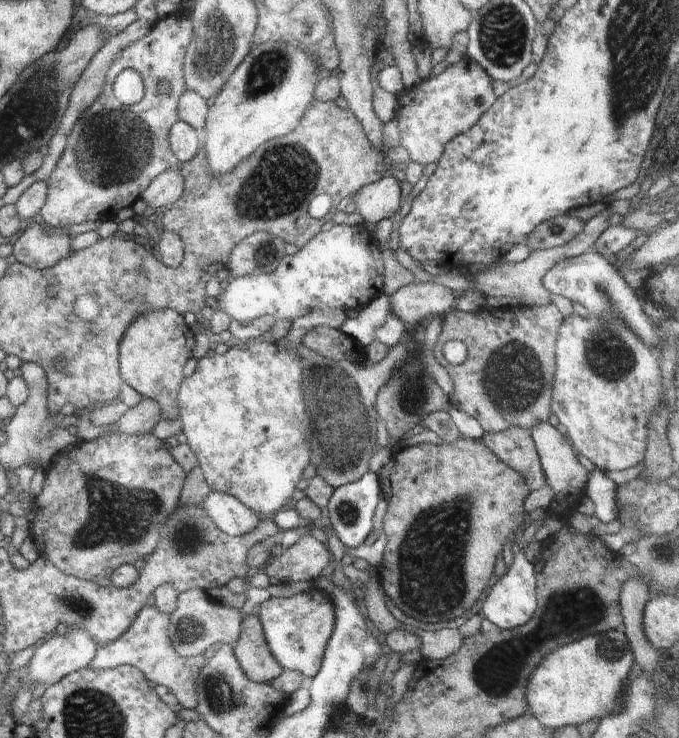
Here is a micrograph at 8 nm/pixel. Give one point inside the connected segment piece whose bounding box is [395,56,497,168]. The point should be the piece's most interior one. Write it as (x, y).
(429, 115)

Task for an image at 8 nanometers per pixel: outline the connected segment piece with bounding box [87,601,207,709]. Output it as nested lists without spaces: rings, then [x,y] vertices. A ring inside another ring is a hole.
[[[150,601],[140,609],[132,626],[112,642],[100,645],[96,651],[90,666],[99,671],[100,669],[113,669],[120,665],[130,665],[143,672],[143,675],[162,686],[166,686],[174,693],[182,709],[196,709],[197,700],[196,685],[199,670],[207,663],[202,655],[196,657],[181,657],[171,645],[167,636],[169,614],[159,611]]]

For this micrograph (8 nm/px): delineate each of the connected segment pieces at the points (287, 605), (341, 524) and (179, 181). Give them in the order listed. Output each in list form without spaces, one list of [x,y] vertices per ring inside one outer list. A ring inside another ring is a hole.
[[[313,585],[292,597],[270,597],[258,606],[256,614],[262,622],[270,652],[283,670],[298,671],[308,680],[316,676],[334,626],[331,598]]]
[[[368,472],[360,480],[353,483],[346,483],[333,489],[333,493],[328,501],[330,524],[336,536],[346,547],[356,548],[364,544],[367,536],[373,532],[372,517],[378,504],[378,494],[380,494],[380,482],[377,474]]]
[[[178,168],[161,172],[146,187],[141,198],[147,206],[171,208],[184,192],[185,180]]]

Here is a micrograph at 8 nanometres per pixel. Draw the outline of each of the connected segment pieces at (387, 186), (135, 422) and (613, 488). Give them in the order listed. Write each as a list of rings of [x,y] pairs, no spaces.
[[[384,176],[375,183],[364,185],[353,194],[354,204],[365,224],[390,219],[400,210],[400,185],[396,177]]]
[[[145,398],[138,406],[127,409],[118,420],[115,431],[105,434],[145,435],[152,433],[160,420],[160,407],[152,399]]]
[[[599,468],[589,472],[586,496],[593,502],[595,515],[603,522],[619,520],[619,485],[614,483]]]

